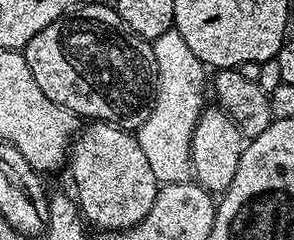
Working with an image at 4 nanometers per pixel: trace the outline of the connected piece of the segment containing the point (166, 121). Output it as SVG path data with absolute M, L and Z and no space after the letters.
M174 29L151 40L151 44L156 66L156 96L150 117L142 121L134 134L138 145L142 145L142 153L154 172L157 184L186 183L193 178L192 138L200 115L206 110L206 68L201 59L194 57L182 33Z

